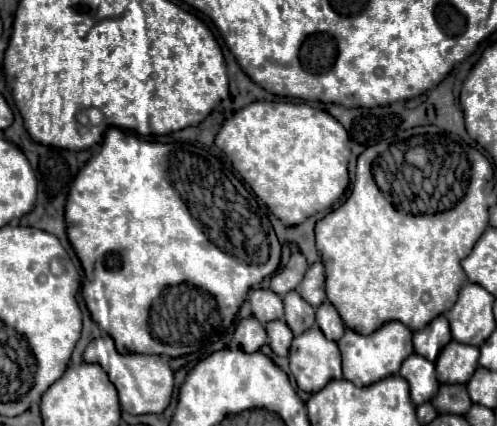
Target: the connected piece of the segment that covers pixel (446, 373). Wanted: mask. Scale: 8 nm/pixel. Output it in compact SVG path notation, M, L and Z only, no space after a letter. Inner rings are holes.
M450 341L446 349L438 355L436 373L440 383L468 383L478 367L480 349L474 345L464 345L458 341Z

